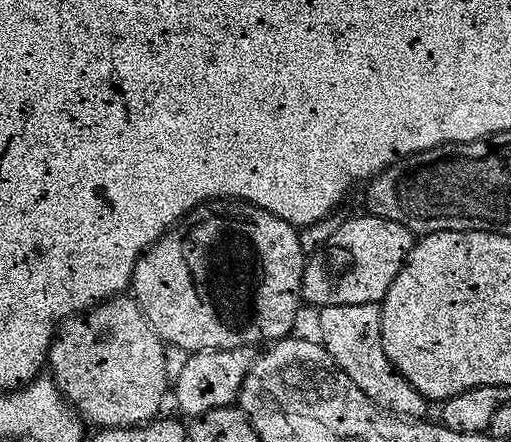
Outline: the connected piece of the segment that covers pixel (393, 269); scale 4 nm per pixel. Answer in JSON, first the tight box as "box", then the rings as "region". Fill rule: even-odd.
{"box":[302,213,416,309],"region":[[[361,213],[346,219],[318,248],[314,256],[305,260],[302,269],[302,297],[314,309],[331,307],[332,305],[364,305],[365,303],[381,304],[388,293],[392,281],[396,281],[396,273],[404,265],[408,253],[414,248],[416,236],[400,221],[388,221],[388,217]]]}

